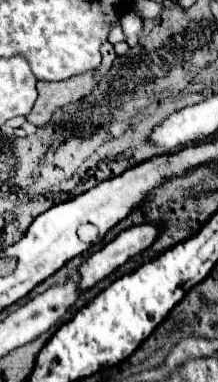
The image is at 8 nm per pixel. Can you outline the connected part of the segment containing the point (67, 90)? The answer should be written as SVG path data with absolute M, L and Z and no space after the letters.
M103 42L101 54L103 54L103 62L93 72L85 72L81 76L61 80L61 82L43 82L43 80L39 80L37 82L39 96L33 104L33 110L25 116L25 120L35 124L35 126L45 126L51 120L51 116L57 108L63 108L67 104L79 102L81 98L89 96L93 92L93 88L101 82L101 78L111 70L111 64L115 60L113 44Z

